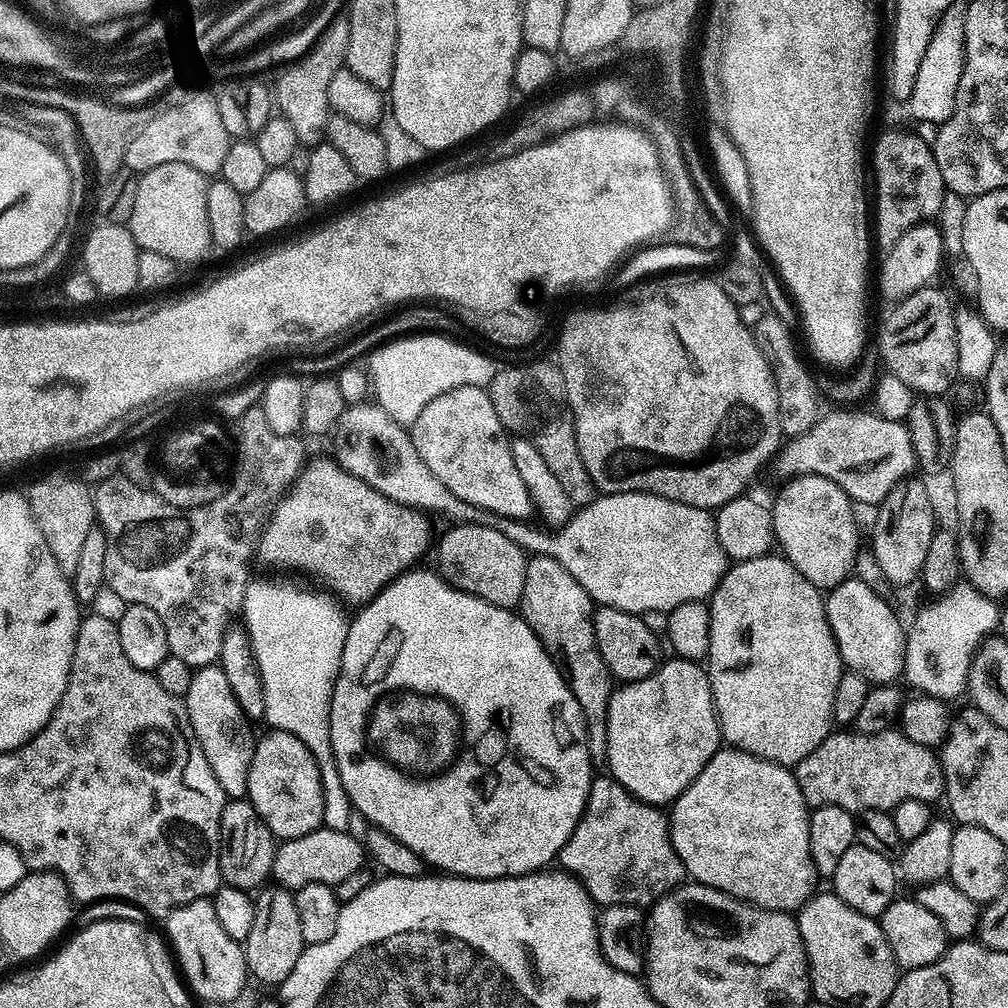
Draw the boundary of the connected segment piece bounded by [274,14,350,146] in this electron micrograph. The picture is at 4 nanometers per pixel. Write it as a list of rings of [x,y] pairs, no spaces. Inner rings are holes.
[[[341,14],[322,30],[322,34],[314,42],[314,46],[302,58],[283,65],[279,69],[280,77],[274,83],[274,104],[279,115],[294,130],[301,145],[315,146],[325,139],[328,131],[328,95],[330,82],[338,70],[345,67],[346,50],[350,47],[350,22],[347,15]]]

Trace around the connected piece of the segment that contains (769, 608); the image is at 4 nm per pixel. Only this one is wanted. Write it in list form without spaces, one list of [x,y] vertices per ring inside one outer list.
[[[783,555],[733,563],[710,597],[708,681],[720,719],[721,737],[731,747],[775,764],[795,766],[833,731],[834,690],[845,666],[824,609],[825,597]]]

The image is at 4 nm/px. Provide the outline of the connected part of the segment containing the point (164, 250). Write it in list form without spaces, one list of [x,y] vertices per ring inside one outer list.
[[[163,163],[141,173],[137,179],[133,213],[127,228],[141,251],[166,256],[177,264],[196,262],[212,248],[212,235],[206,213],[209,181],[186,163]]]

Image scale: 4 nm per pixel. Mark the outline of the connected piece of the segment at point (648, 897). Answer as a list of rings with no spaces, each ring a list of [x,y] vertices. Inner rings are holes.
[[[597,775],[592,781],[588,804],[584,807],[578,826],[560,851],[559,867],[575,876],[597,905],[651,906],[666,893],[679,888],[686,880],[684,867],[670,838],[668,816],[660,813],[663,811],[657,805],[647,804],[637,796],[631,796],[617,780],[612,779],[611,775],[603,775]]]

